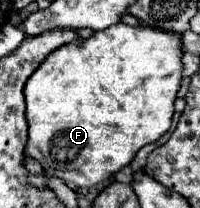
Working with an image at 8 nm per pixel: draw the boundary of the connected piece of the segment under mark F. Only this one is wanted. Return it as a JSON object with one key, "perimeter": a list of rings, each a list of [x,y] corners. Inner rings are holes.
{"perimeter":[[[122,22],[110,26],[102,32],[94,32],[88,40],[76,40],[72,44],[66,44],[66,46],[54,50],[38,66],[38,70],[28,78],[26,88],[24,88],[26,118],[28,118],[28,144],[24,148],[24,154],[38,160],[42,164],[42,168],[46,168],[50,174],[62,178],[72,188],[88,188],[88,186],[96,186],[96,184],[108,180],[120,168],[128,166],[142,146],[158,142],[158,138],[170,130],[170,122],[172,122],[172,114],[174,114],[174,100],[176,100],[176,94],[178,94],[180,82],[182,82],[182,56],[184,56],[182,36],[178,36],[174,32],[148,28],[148,26],[128,26]]]}

